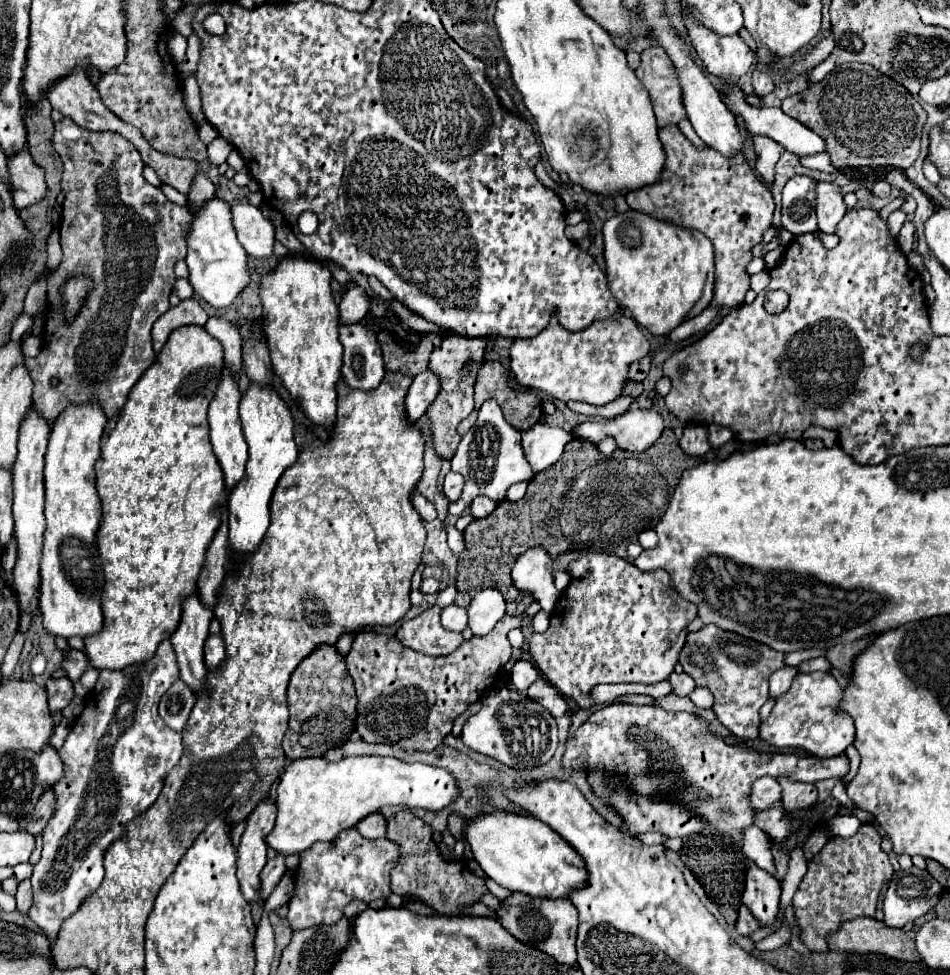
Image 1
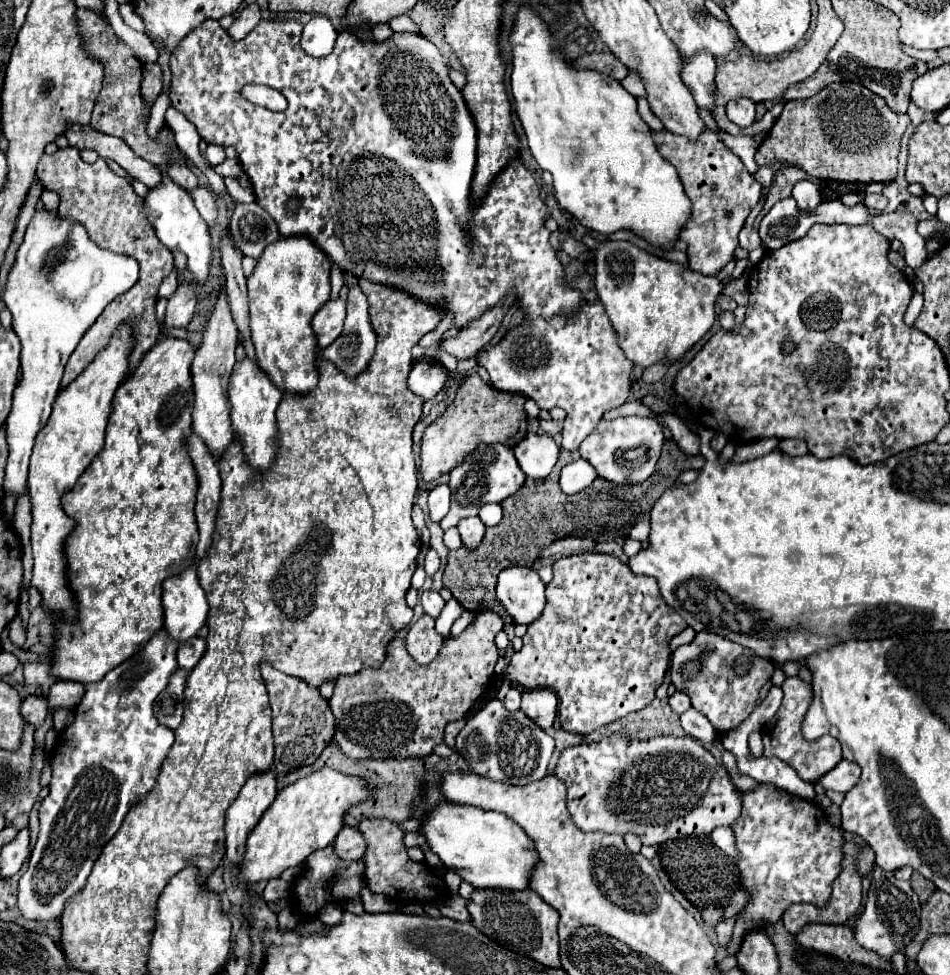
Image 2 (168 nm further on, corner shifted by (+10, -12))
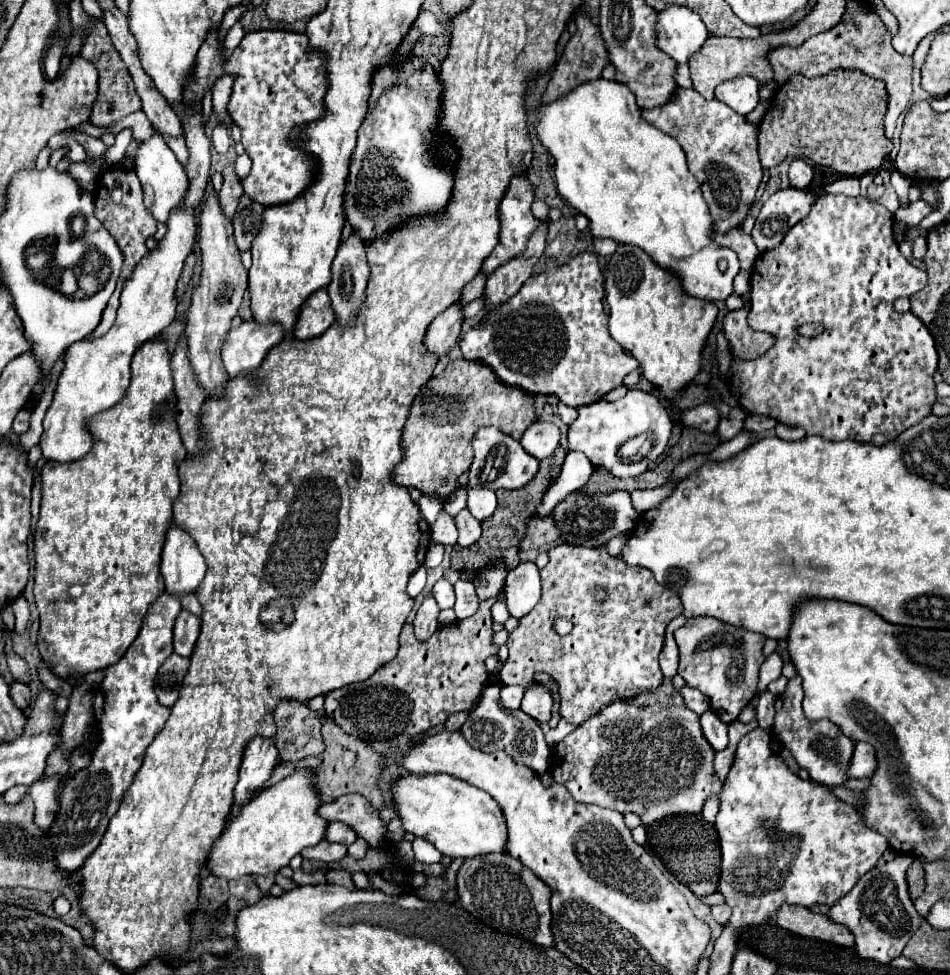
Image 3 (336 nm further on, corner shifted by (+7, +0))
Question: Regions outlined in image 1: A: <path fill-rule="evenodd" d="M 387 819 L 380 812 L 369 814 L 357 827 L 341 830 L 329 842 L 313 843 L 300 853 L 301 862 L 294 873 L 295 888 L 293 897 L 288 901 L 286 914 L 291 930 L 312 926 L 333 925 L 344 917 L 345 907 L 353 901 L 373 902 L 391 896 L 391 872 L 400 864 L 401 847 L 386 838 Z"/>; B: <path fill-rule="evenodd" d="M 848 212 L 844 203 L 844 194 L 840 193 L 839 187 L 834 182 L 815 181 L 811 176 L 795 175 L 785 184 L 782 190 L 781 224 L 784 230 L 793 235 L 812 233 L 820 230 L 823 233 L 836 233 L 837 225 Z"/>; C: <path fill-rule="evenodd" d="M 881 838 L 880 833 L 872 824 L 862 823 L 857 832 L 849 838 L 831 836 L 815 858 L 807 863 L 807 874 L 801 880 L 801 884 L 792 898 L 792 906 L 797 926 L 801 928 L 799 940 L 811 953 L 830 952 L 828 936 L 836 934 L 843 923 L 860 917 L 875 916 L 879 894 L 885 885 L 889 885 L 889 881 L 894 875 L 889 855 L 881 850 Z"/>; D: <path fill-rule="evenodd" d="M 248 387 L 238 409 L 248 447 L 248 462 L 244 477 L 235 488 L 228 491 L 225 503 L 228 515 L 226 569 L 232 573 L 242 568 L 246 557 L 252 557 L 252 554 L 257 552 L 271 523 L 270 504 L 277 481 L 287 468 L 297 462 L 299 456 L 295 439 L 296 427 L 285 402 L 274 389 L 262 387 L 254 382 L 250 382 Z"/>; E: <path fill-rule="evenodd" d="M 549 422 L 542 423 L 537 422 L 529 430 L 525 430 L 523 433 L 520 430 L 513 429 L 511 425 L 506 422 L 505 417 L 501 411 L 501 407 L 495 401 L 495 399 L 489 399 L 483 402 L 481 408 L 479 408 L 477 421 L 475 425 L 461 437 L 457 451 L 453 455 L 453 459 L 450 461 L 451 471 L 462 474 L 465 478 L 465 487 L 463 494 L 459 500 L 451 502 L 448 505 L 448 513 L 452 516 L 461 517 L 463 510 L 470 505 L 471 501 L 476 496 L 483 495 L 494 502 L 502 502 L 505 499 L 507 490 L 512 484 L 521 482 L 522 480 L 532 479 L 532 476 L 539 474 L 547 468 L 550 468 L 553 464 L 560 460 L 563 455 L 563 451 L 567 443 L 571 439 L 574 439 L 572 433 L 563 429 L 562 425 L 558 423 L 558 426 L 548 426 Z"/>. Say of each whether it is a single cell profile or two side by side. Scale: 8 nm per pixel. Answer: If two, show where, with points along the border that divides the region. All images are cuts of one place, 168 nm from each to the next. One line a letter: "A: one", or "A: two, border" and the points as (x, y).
A: two, border (356, 827), (365, 837), (385, 837)
B: two, border (818, 181), (815, 191), (815, 217), (818, 229)
C: one
D: one
E: two, border (522, 433), (521, 447), (523, 455), (534, 474)

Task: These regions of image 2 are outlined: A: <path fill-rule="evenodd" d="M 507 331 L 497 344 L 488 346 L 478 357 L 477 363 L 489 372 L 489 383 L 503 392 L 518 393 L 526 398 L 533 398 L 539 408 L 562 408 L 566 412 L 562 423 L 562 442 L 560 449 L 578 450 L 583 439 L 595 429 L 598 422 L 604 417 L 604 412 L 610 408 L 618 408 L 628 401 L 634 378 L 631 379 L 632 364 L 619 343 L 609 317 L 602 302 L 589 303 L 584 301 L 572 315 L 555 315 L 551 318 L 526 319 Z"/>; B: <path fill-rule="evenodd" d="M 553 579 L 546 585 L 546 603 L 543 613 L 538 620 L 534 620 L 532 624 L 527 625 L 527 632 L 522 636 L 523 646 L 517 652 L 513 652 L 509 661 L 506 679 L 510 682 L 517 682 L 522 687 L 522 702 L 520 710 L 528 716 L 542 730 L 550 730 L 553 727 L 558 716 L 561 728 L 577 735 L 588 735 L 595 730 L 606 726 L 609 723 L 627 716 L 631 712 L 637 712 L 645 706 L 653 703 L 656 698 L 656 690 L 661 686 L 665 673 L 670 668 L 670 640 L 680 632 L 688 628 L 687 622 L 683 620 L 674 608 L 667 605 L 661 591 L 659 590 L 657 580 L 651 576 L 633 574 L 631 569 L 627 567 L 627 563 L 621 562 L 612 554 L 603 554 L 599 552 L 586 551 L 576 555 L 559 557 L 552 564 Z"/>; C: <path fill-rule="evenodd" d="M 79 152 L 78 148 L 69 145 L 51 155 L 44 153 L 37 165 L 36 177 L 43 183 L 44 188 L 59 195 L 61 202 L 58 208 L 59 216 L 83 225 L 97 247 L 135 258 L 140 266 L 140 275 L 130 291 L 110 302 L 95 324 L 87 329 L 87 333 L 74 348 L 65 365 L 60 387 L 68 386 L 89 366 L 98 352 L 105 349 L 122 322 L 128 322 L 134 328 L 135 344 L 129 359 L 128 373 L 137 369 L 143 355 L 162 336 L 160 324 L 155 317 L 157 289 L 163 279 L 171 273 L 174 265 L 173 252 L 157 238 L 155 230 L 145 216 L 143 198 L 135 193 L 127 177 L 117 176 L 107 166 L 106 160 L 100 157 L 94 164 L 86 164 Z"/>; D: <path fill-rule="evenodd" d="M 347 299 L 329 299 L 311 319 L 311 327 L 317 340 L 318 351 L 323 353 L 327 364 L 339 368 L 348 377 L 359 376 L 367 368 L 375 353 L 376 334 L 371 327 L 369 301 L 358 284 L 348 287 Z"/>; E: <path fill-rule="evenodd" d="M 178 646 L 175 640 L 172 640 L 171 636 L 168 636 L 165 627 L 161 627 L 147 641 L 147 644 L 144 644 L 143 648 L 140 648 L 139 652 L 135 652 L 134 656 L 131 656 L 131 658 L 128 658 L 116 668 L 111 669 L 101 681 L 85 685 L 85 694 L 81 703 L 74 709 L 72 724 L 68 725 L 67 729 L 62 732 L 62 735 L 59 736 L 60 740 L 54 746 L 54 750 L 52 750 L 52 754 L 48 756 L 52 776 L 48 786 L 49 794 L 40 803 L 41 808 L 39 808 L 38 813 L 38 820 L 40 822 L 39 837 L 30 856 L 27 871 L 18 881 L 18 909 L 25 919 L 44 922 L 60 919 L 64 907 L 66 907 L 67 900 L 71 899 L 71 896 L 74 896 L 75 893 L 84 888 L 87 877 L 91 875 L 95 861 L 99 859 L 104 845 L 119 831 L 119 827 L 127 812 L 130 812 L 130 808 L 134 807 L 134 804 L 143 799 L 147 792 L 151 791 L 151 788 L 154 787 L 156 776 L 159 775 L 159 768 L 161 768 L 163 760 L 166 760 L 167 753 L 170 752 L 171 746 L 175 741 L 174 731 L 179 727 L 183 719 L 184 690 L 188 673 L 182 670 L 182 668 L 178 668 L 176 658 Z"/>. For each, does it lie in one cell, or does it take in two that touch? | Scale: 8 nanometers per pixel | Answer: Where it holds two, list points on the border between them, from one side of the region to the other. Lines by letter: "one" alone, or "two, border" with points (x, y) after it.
A: one
B: two, border (522, 689), (550, 689), (557, 698), (558, 715)
C: one
D: two, border (345, 301), (345, 316), (341, 332), (321, 351)
E: two, border (177, 668), (170, 674), (166, 686), (152, 704), (156, 718), (173, 731)

